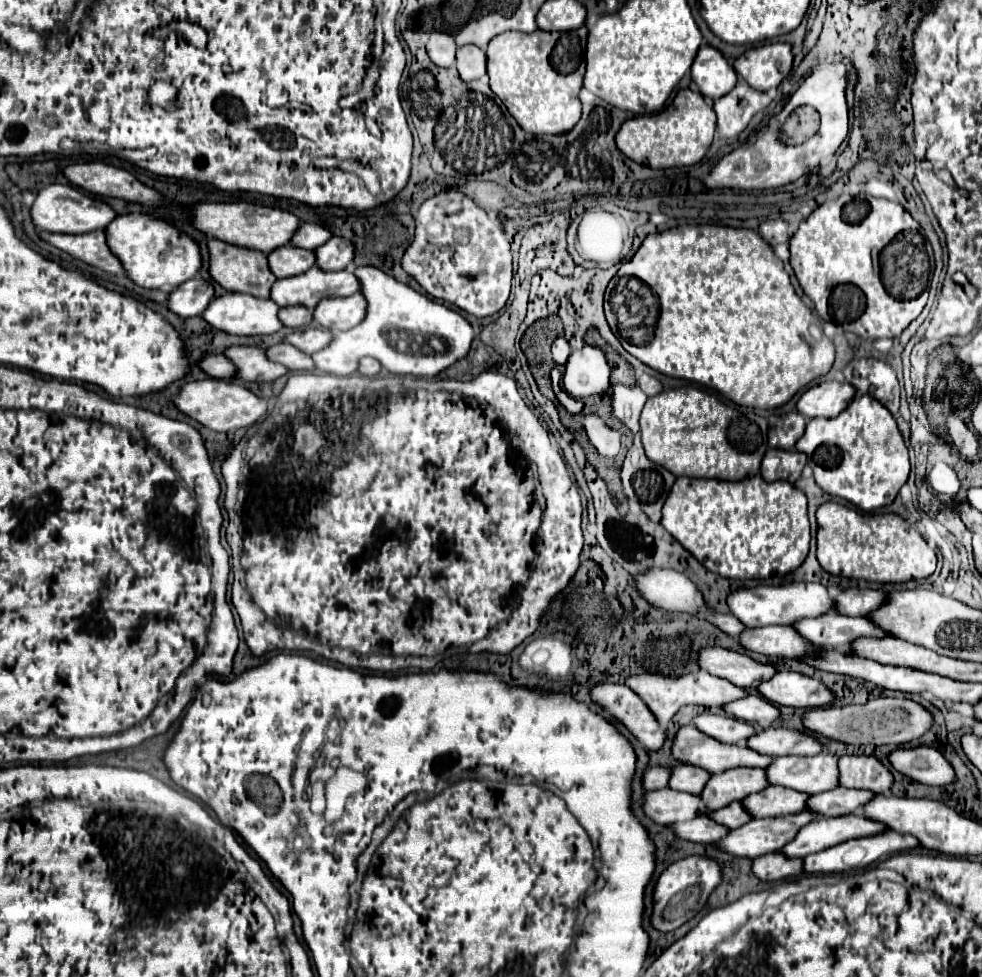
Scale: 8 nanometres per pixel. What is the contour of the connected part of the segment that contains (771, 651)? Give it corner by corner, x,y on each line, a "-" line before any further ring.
760,627
746,629
738,641
756,653
768,657
796,657
802,659
802,651
810,651
810,647
820,647
798,635
794,627

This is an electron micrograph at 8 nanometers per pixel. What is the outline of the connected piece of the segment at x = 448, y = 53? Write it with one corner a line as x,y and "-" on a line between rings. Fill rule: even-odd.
434,31
428,45
426,45
428,57
434,61
438,67
452,67
456,61
456,43
448,33
438,33

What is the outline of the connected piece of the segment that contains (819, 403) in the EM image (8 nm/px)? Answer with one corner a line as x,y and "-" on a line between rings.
822,381
814,387
810,387
800,399
798,399
798,411
804,417
836,417
840,415
846,405
854,399
856,391
850,387
850,383
838,383
838,381

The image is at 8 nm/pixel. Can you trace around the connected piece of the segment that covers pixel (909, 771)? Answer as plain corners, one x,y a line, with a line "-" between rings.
910,747
910,749
896,749
890,753
890,763
896,771
918,781
922,785
944,787
954,781
954,767
936,747

